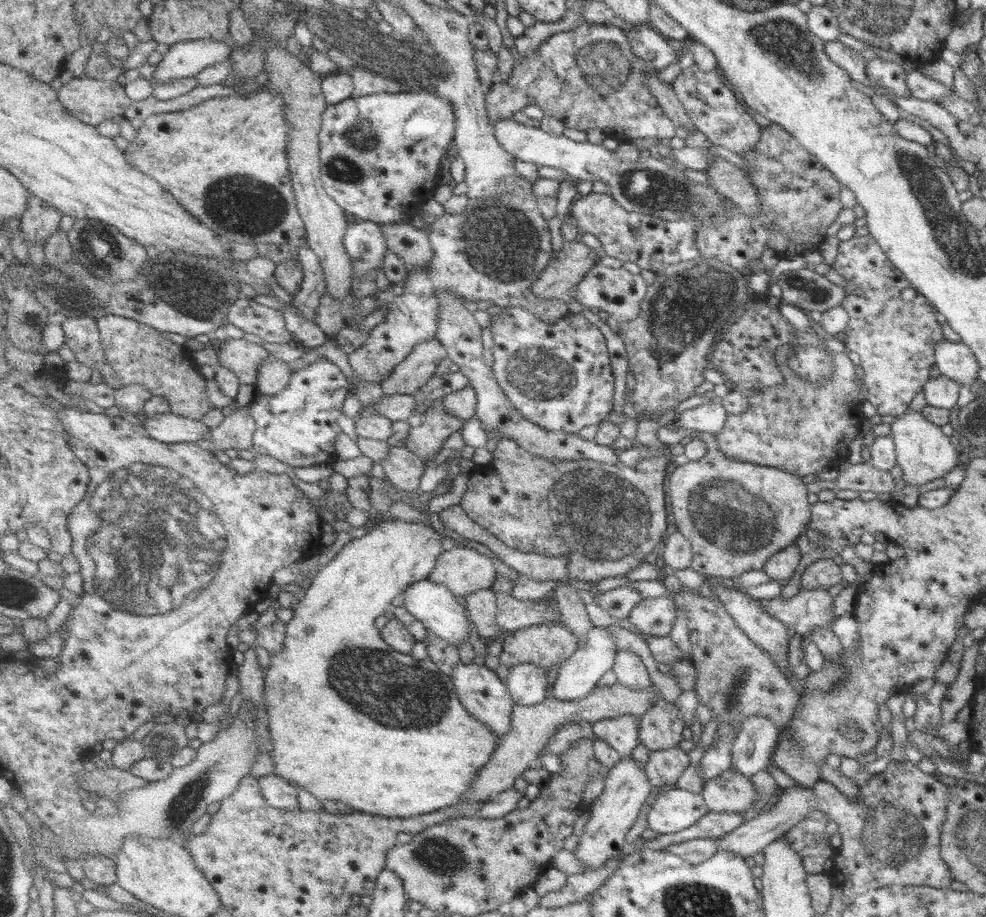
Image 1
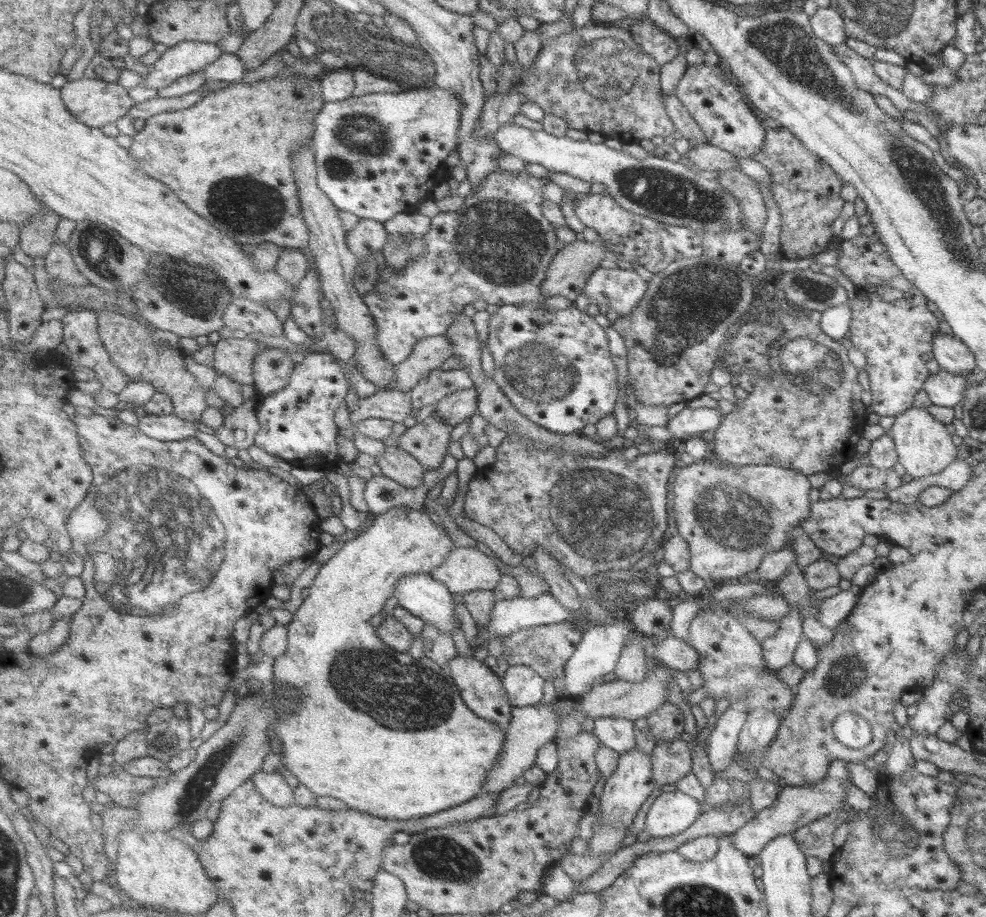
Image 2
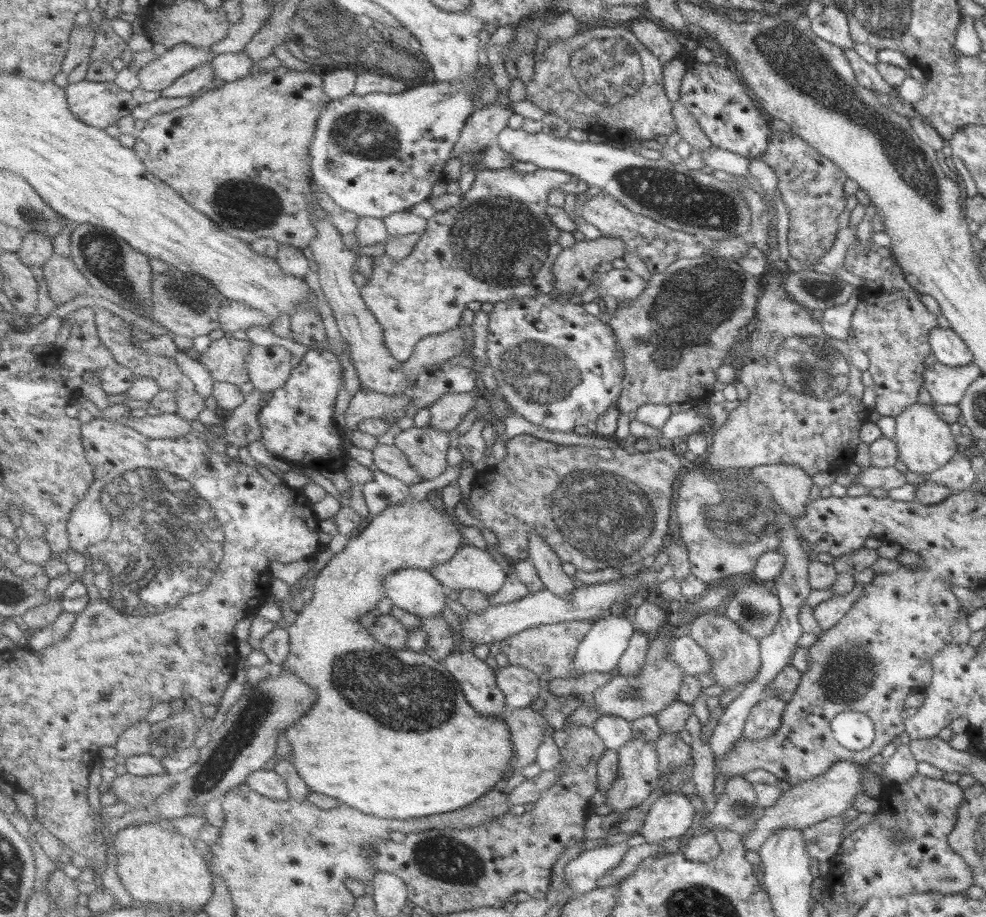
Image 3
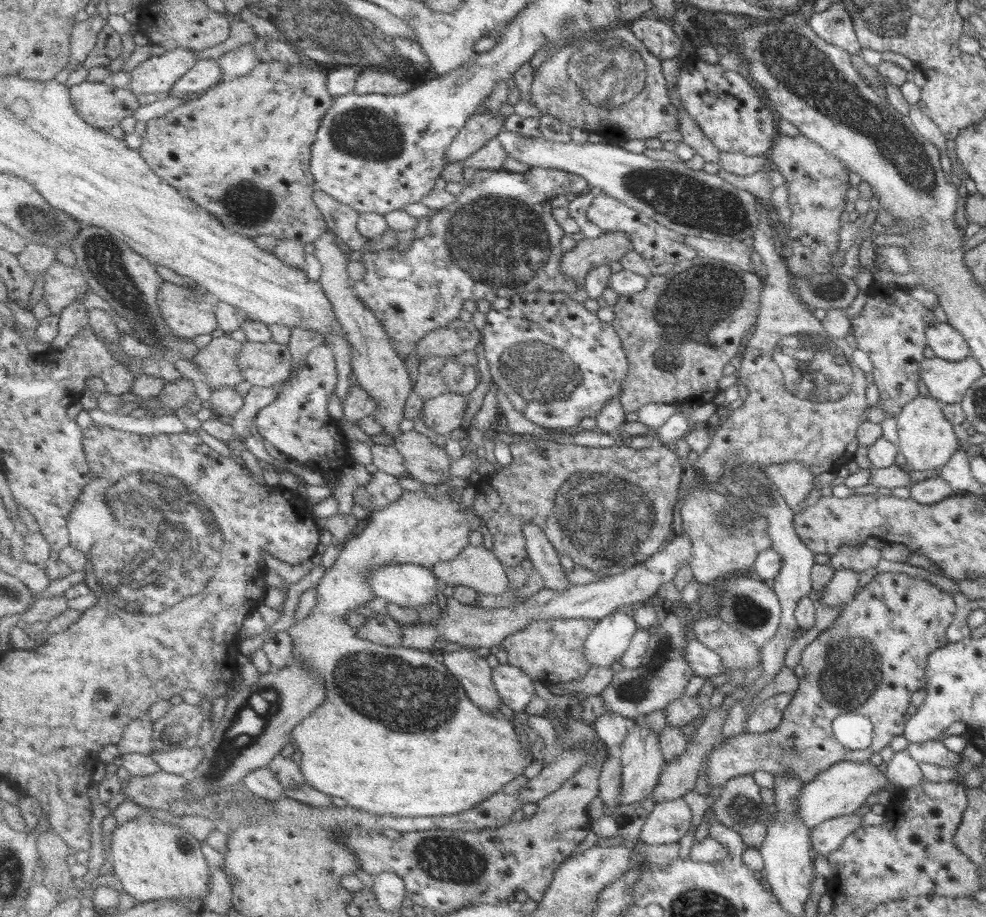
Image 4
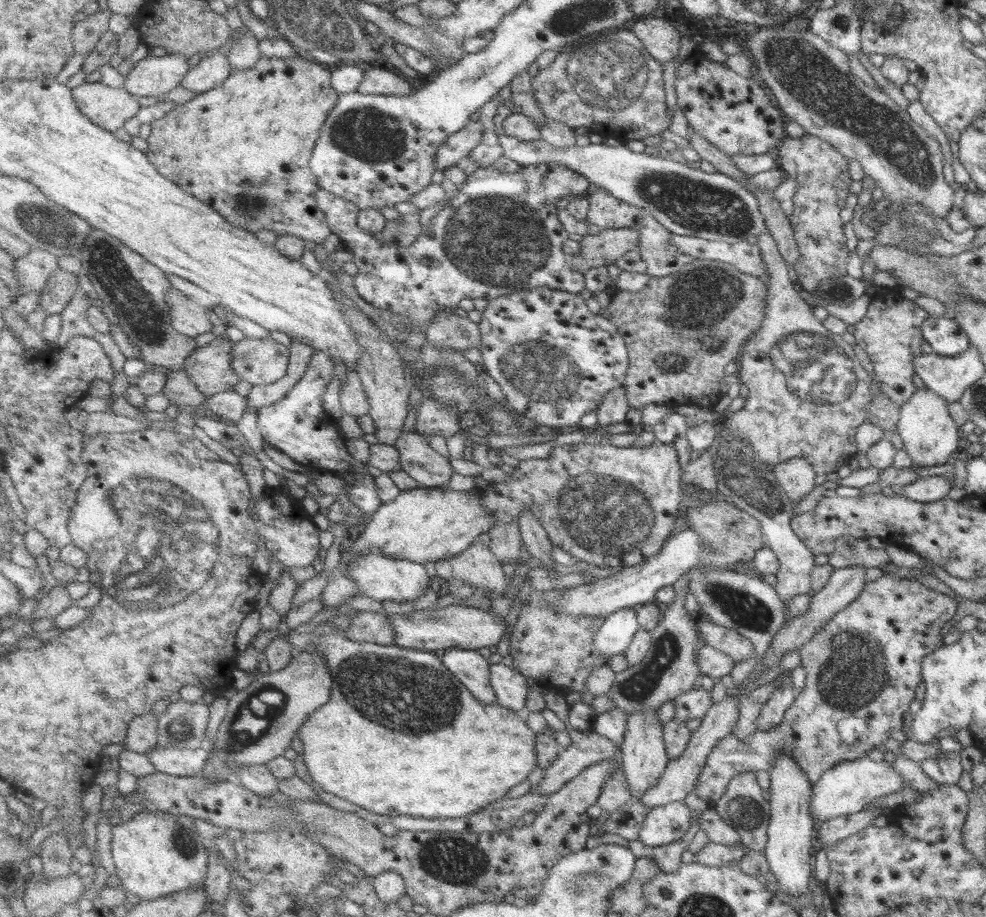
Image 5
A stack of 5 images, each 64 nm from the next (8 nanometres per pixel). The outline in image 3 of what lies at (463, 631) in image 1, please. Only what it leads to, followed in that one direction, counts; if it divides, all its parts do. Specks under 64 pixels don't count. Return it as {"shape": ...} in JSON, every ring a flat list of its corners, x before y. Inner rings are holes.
{"shape":[[404,569,386,579,386,595,393,605,422,618,442,616,448,606,448,592,429,570]]}

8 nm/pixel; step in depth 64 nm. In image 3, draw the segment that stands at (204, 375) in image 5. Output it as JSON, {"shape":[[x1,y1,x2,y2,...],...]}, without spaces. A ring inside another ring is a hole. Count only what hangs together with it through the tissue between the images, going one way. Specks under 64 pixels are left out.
{"shape":[[226,335,213,341,198,360,209,369,215,381,242,385,252,382,248,358,254,345,250,338,239,340]]}

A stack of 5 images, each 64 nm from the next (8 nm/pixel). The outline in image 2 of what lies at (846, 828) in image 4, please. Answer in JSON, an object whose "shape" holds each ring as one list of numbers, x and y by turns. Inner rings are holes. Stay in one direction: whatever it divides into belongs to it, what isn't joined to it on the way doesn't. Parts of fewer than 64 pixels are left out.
{"shape":[[826,815,814,822,798,827,793,837,807,857,816,857,822,861,832,858,837,848,834,846,835,816]]}

